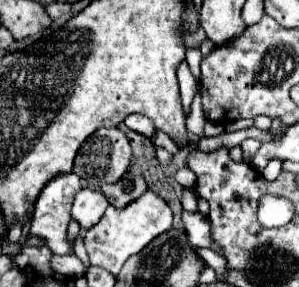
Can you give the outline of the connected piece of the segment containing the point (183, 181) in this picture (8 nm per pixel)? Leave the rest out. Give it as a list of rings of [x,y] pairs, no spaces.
[[[185,166],[185,168],[181,168],[179,172],[177,172],[177,182],[183,186],[183,188],[193,188],[193,184],[195,184],[195,172],[189,168],[189,166]]]

